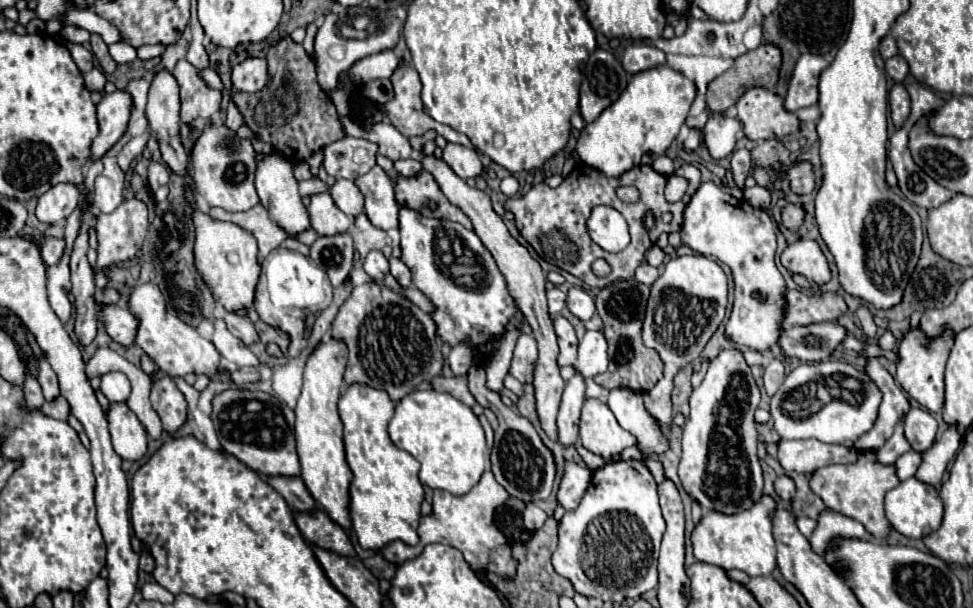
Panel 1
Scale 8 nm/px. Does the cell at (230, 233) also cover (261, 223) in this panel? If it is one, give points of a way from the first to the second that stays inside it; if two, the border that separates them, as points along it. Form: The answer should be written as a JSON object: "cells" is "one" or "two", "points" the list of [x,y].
{"cells":"two","points":[[207,210],[210,217],[213,217],[215,220],[234,222],[253,234],[258,242],[258,259],[261,264]]}

